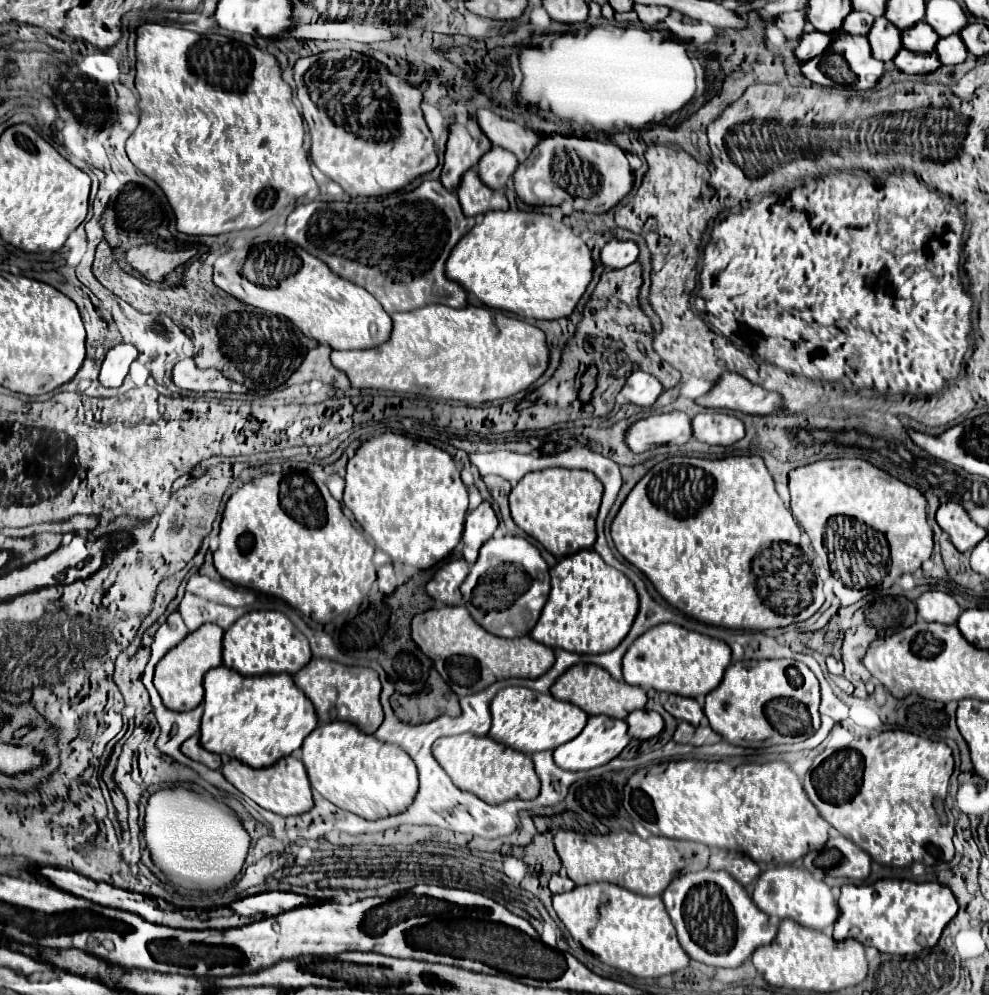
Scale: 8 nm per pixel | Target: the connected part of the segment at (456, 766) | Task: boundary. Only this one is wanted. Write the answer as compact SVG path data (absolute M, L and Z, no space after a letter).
M447 736L433 744L433 756L461 790L473 792L487 804L501 804L507 800L535 800L539 796L539 778L527 754L513 752L511 748L495 742L489 736Z

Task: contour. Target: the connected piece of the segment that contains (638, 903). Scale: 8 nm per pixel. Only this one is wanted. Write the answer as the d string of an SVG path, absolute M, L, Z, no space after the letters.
M597 882L553 894L553 908L573 940L613 968L639 978L659 978L689 964L659 896L641 896L615 884Z

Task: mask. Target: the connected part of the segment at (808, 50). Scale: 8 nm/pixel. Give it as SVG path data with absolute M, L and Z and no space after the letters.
M817 30L805 32L805 34L801 36L799 46L795 48L795 56L797 56L801 62L805 62L805 60L809 60L809 58L815 58L817 54L823 54L823 52L827 50L829 42L833 42L835 36L837 36L837 34L817 34Z

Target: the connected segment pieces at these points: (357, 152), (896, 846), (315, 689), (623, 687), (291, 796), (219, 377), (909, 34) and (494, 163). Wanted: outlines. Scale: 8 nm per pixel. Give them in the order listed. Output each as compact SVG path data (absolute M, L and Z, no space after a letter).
M329 50L317 56L299 58L293 70L303 118L313 134L311 160L349 196L381 196L401 190L417 176L427 174L437 166L433 136L419 108L421 90L393 76L381 62L353 50Z
M887 730L857 738L857 750L861 750L861 786L857 786L857 794L853 794L849 802L821 802L821 798L817 798L817 790L809 786L809 798L817 806L821 816L883 866L907 868L917 860L925 866L949 862L953 858L955 824L947 818L943 802L949 786L949 776L953 772L951 748L943 742L933 742L911 732Z
M311 658L311 662L293 676L297 688L311 700L315 706L319 724L333 720L345 720L355 724L361 732L373 734L383 722L383 708L379 702L381 682L379 674L373 668L363 666L345 666L327 658Z
M575 664L565 674L561 674L555 684L551 686L551 694L557 700L571 702L579 706L587 714L605 714L611 718L627 718L629 712L645 708L647 692L639 686L629 686L623 680L615 680L605 668L599 668L595 664Z
M285 756L277 760L273 766L267 768L251 768L239 760L229 760L221 766L221 774L225 780L229 780L241 794L249 796L253 802L257 802L261 808L277 812L281 816L299 816L313 808L311 798L311 784L305 772L303 762L297 756Z
M185 358L173 368L173 384L193 392L229 392L233 382L227 380L219 370L199 370L191 358Z
M917 22L917 26L911 26L909 30L903 30L901 34L901 42L903 48L913 50L917 54L925 54L925 52L933 52L935 44L937 44L939 36L933 32L933 28L925 22Z
M491 148L481 160L479 160L479 178L485 186L493 190L503 190L505 182L513 176L519 162L501 148Z

